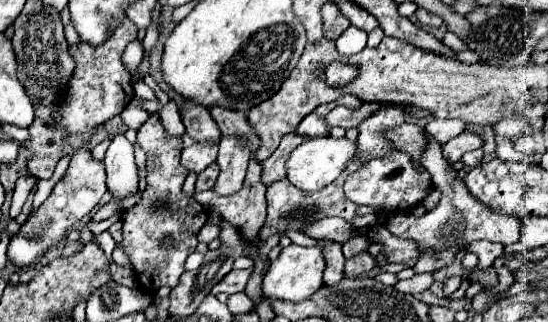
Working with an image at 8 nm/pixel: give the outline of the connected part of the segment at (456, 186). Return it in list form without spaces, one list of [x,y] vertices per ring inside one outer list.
[[[429,137],[429,151],[421,157],[423,167],[429,171],[433,185],[443,193],[439,205],[433,211],[427,211],[423,217],[415,217],[413,213],[397,213],[391,219],[387,219],[387,229],[403,239],[415,239],[421,249],[421,257],[415,263],[413,271],[415,273],[425,273],[425,271],[437,271],[445,265],[449,265],[459,249],[465,247],[465,243],[477,241],[477,239],[487,239],[493,243],[509,245],[517,243],[521,235],[521,217],[517,215],[503,215],[493,209],[489,209],[485,203],[475,199],[463,181],[457,179],[455,169],[443,159],[441,155],[441,145]]]

